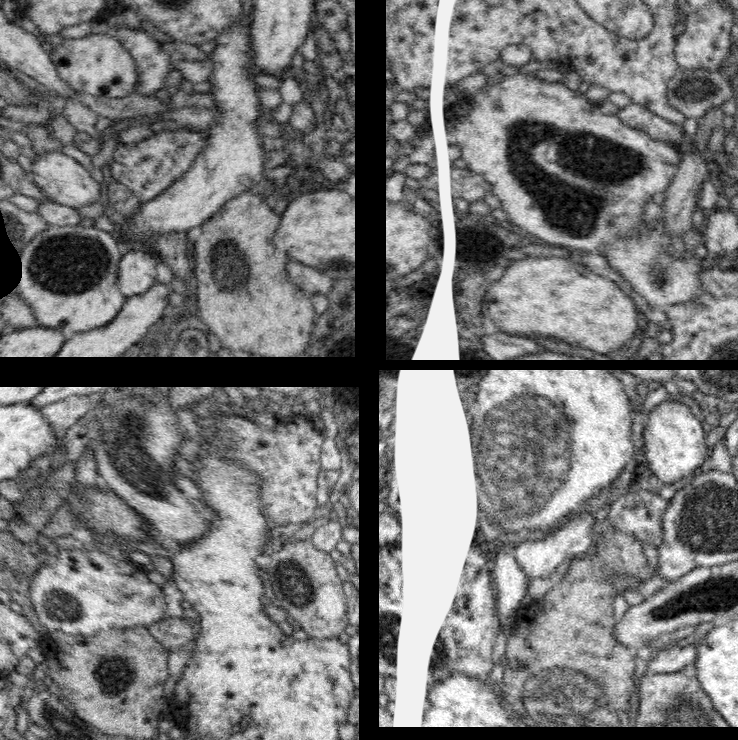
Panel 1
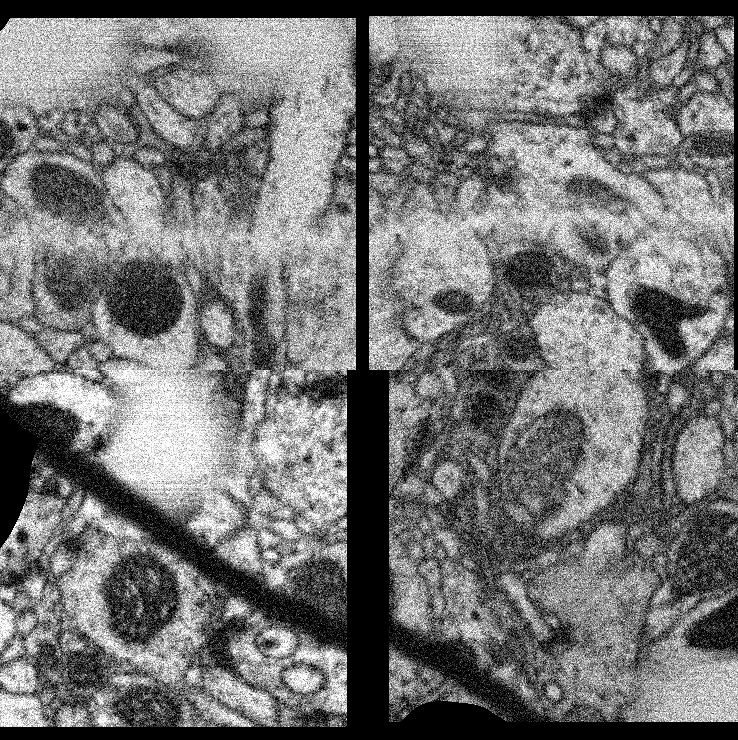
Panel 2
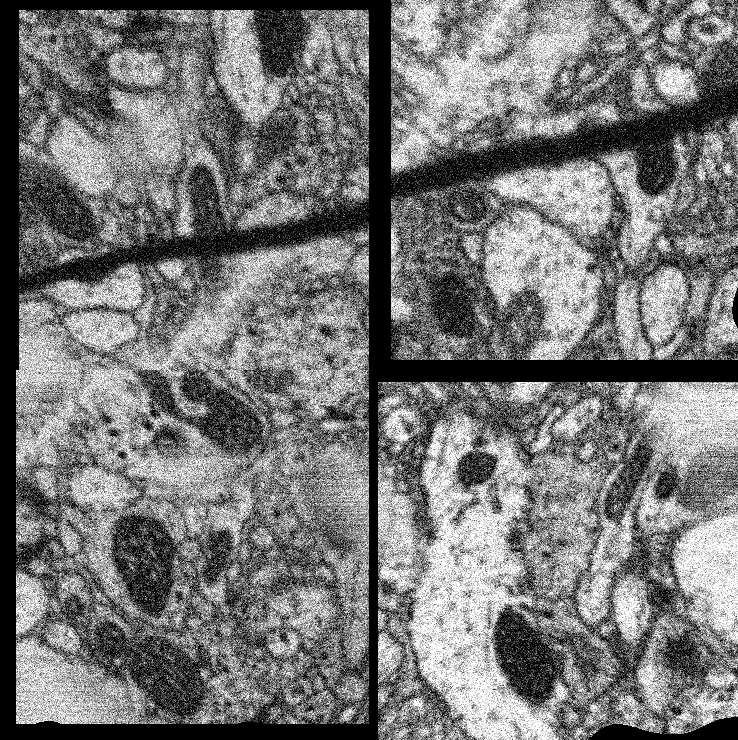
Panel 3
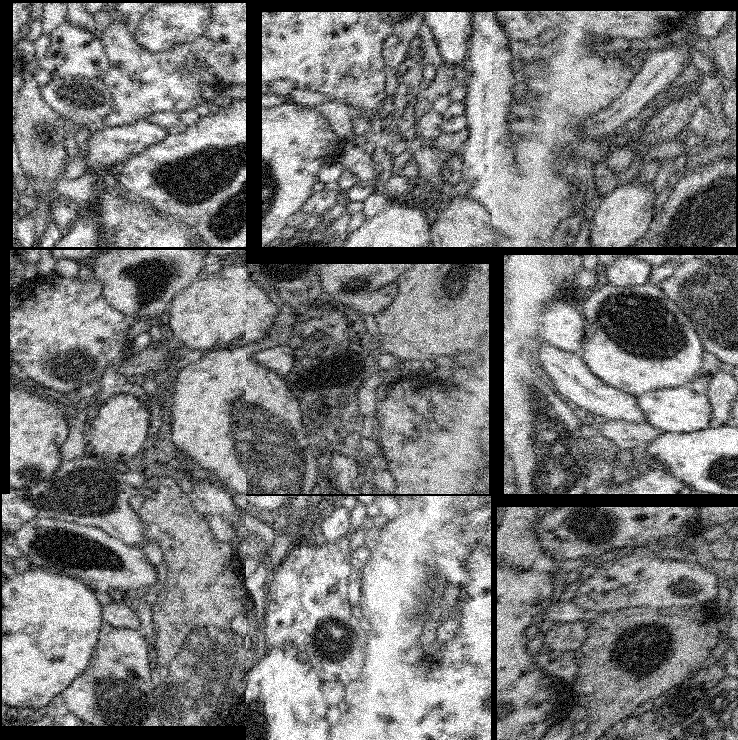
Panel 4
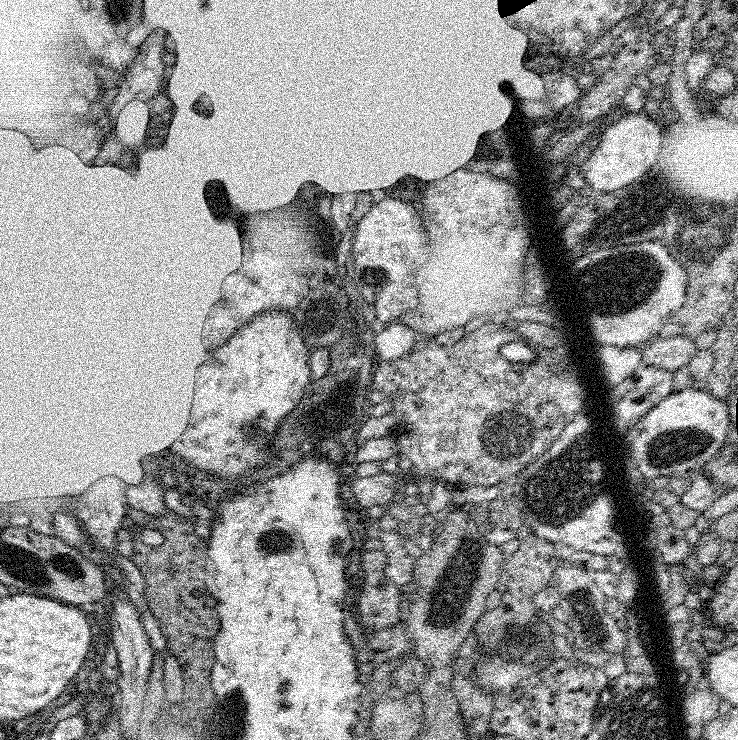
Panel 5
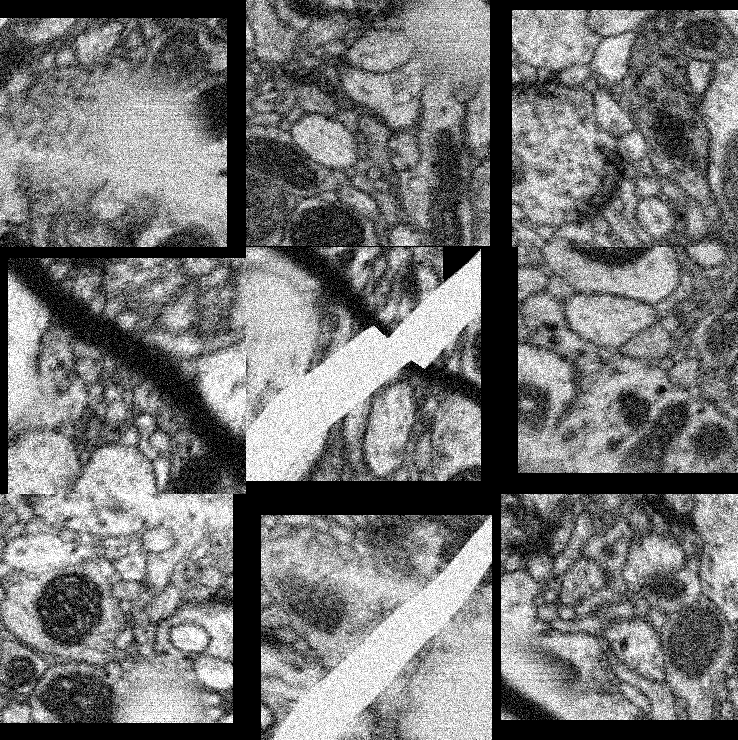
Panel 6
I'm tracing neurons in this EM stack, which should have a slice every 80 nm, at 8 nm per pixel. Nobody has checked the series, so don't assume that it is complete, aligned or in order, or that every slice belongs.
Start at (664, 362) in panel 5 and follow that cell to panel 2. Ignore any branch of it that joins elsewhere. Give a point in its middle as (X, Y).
(61, 345)

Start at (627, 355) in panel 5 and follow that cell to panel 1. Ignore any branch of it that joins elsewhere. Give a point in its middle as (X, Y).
(30, 351)

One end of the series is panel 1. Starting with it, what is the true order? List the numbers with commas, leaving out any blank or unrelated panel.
1, 4, 2, 6, 3, 5

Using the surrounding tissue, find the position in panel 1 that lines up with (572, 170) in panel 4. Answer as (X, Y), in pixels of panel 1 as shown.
(113, 139)

